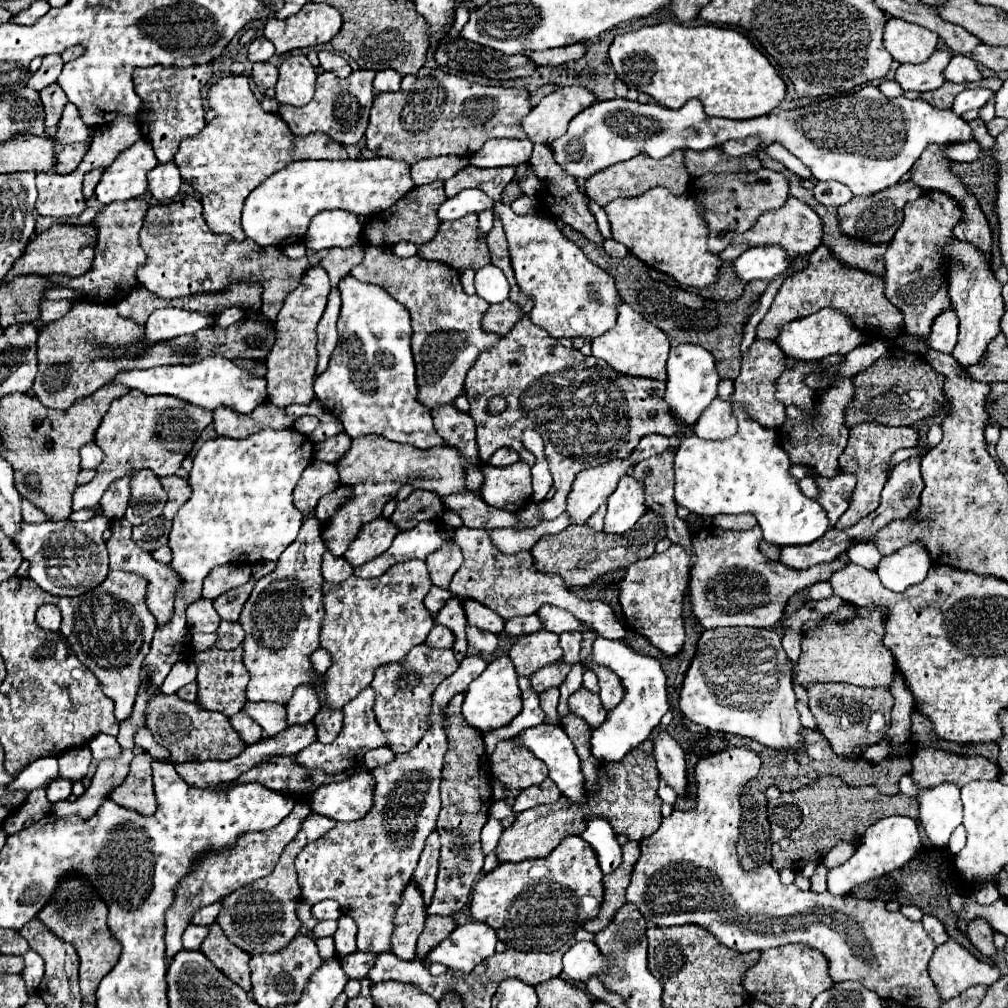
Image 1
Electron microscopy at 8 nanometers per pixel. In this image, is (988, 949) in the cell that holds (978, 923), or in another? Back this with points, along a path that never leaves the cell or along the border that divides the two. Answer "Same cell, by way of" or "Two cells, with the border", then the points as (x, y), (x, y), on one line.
Same cell, by way of (983, 943)

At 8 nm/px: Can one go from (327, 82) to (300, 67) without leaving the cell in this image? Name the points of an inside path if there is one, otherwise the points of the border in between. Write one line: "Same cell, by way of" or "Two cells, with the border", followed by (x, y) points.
Two cells, with the border (281, 105), (303, 107), (309, 104), (309, 102), (311, 102), (311, 100), (313, 99), (313, 96), (315, 95), (318, 74)

